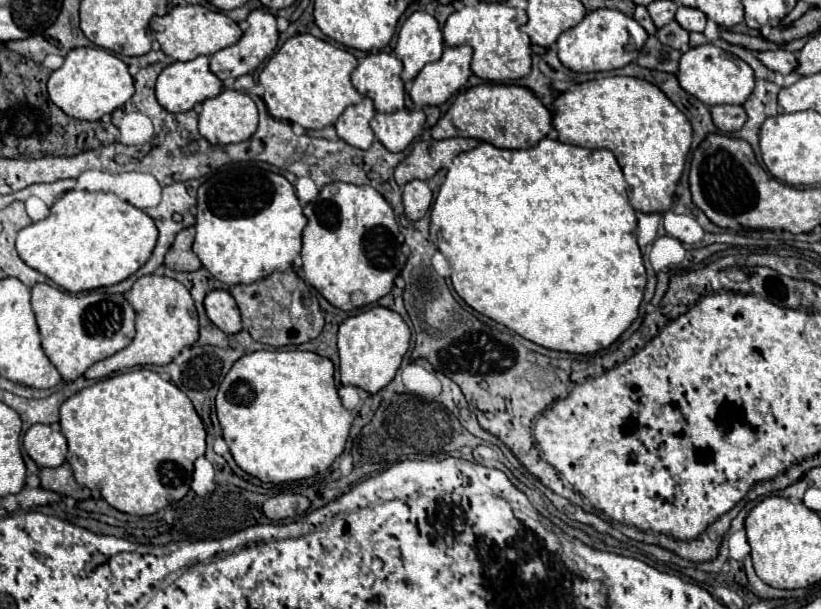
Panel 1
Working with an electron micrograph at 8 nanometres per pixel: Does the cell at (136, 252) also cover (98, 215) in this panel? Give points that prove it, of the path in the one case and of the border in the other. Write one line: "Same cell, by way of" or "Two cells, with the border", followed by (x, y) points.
Same cell, by way of (111, 239)

